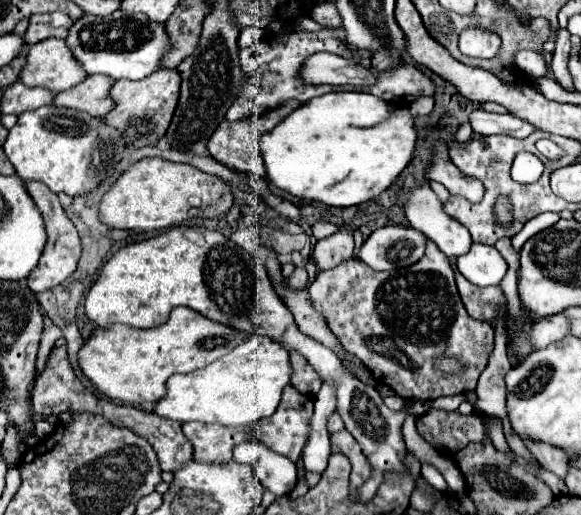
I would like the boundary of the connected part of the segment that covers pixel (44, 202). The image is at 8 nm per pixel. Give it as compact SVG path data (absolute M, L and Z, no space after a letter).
M25 182L25 186L27 186L33 202L39 206L45 226L47 226L47 246L43 250L39 266L35 266L33 274L29 274L29 278L27 278L27 284L33 292L43 292L43 290L51 290L51 288L59 286L63 280L67 280L75 272L79 256L81 256L81 242L79 242L79 234L77 234L73 222L69 222L63 206L59 204L59 198L47 186L41 186L41 182Z

